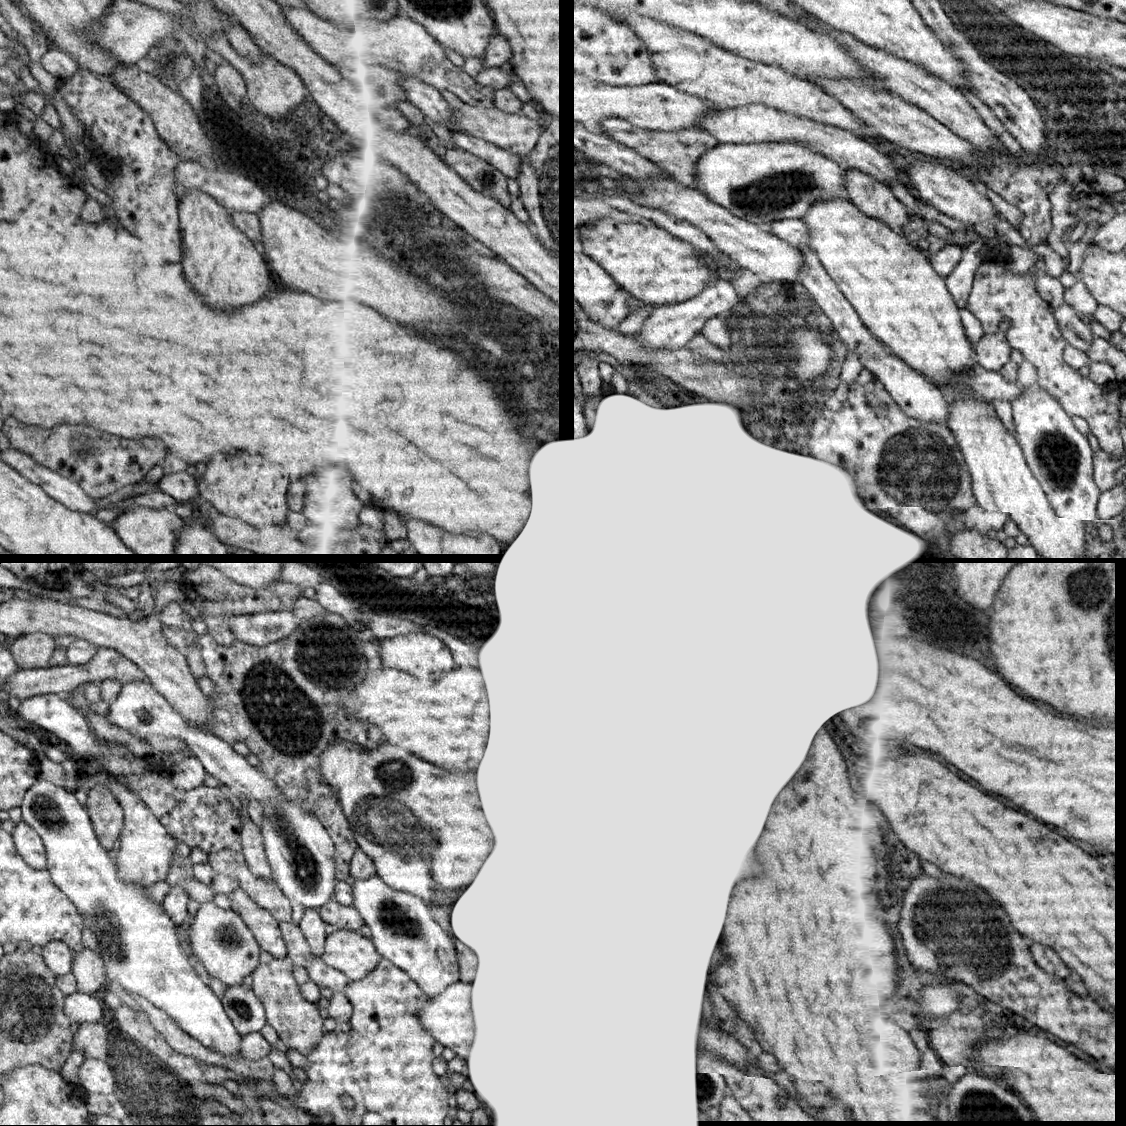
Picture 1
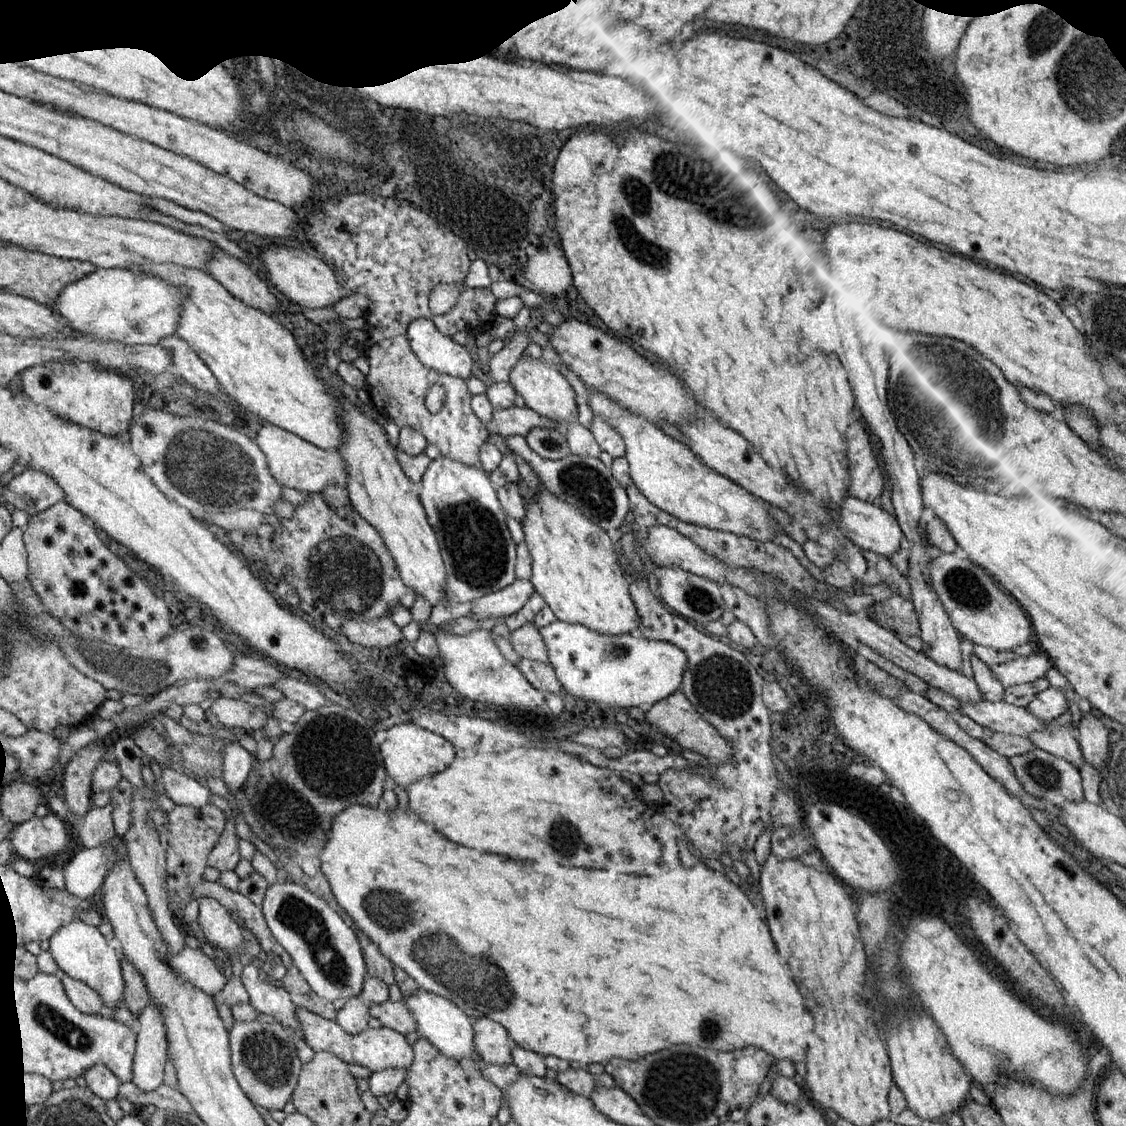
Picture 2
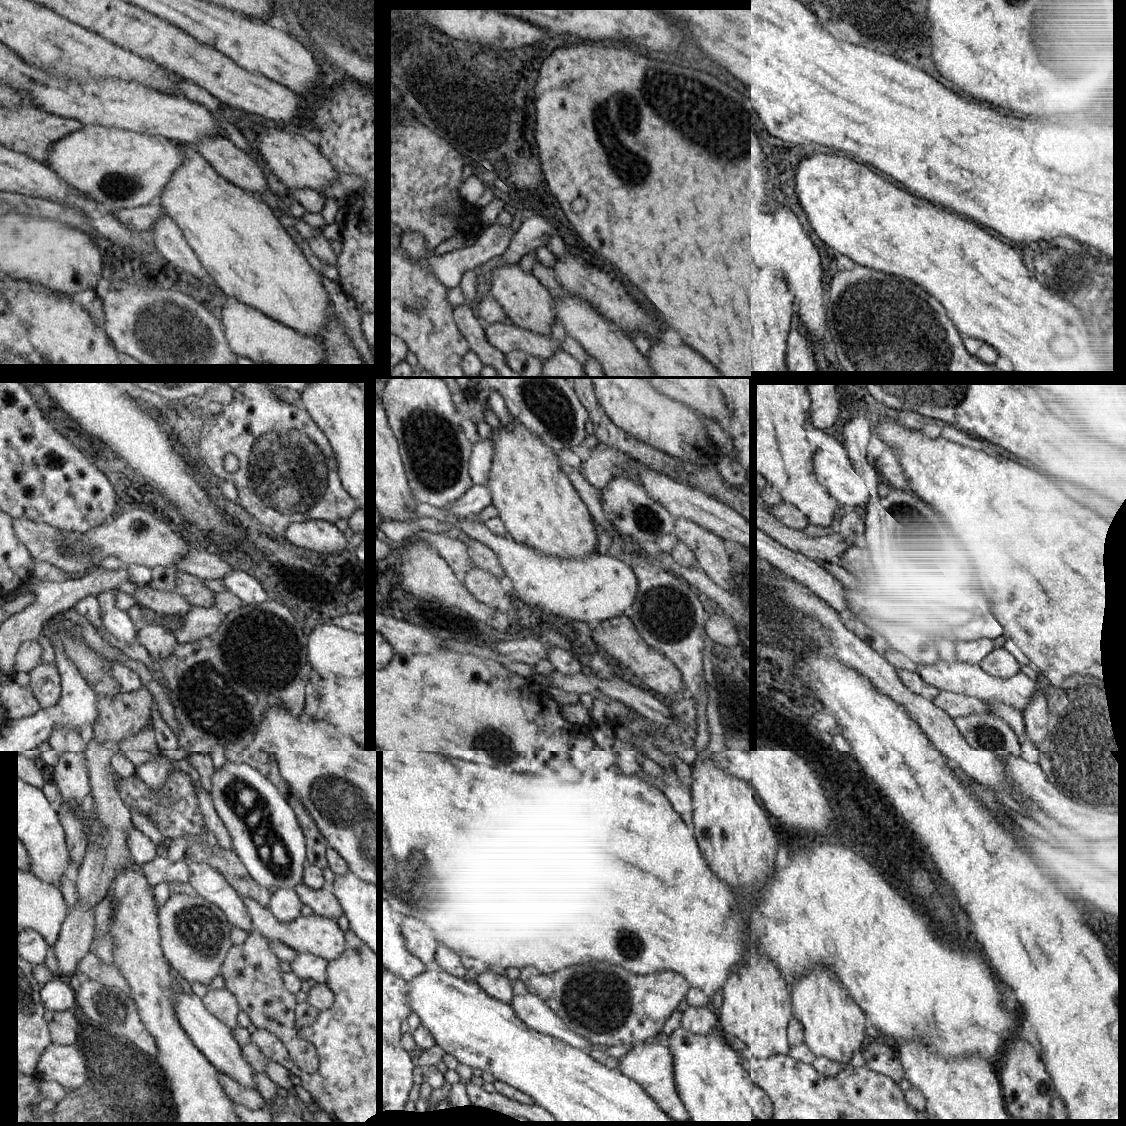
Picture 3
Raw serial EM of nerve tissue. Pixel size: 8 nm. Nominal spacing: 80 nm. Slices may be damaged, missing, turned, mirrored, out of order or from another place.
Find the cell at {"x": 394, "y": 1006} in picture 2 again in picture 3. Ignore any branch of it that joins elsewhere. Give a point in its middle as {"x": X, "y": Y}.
{"x": 325, "y": 904}

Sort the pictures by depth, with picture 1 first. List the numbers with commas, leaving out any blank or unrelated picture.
1, 3, 2

